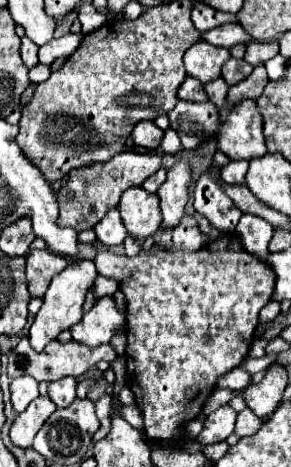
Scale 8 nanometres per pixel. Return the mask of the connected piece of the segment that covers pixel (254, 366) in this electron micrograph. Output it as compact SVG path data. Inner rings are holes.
M247 356L243 362L241 362L241 370L249 372L249 374L257 374L257 372L263 372L271 362L275 360L275 356L263 356L263 358L251 358Z

